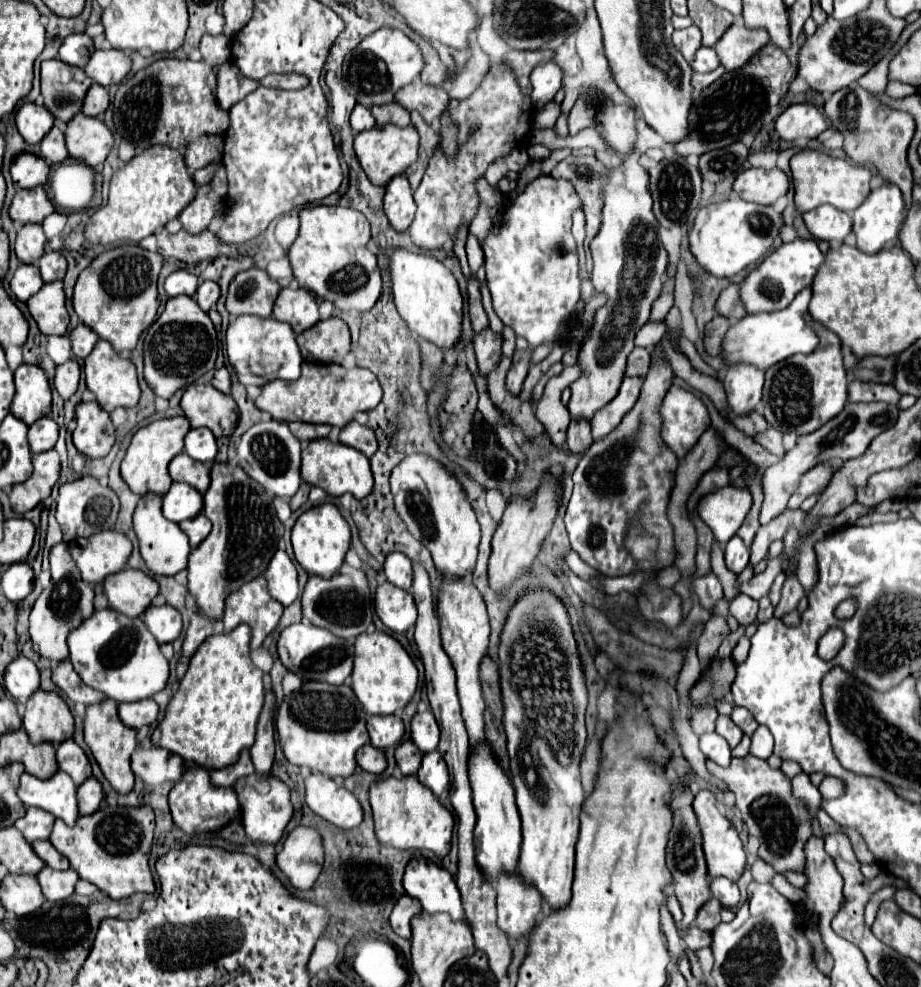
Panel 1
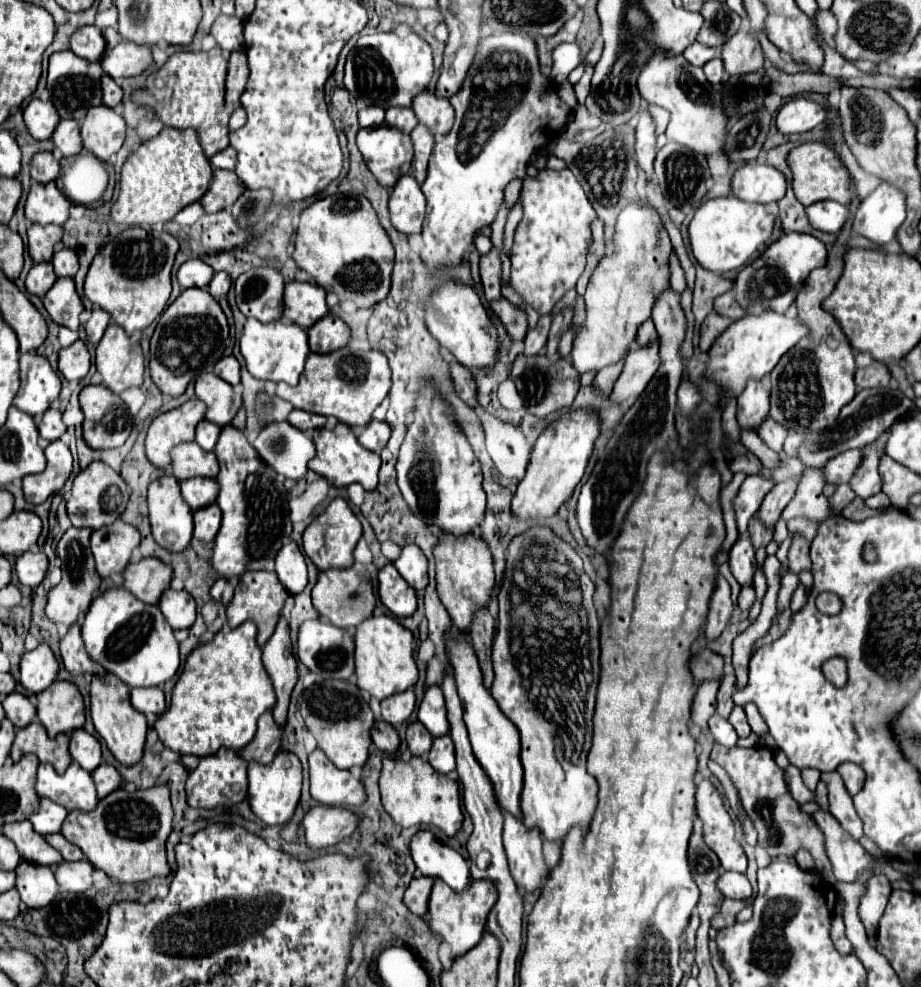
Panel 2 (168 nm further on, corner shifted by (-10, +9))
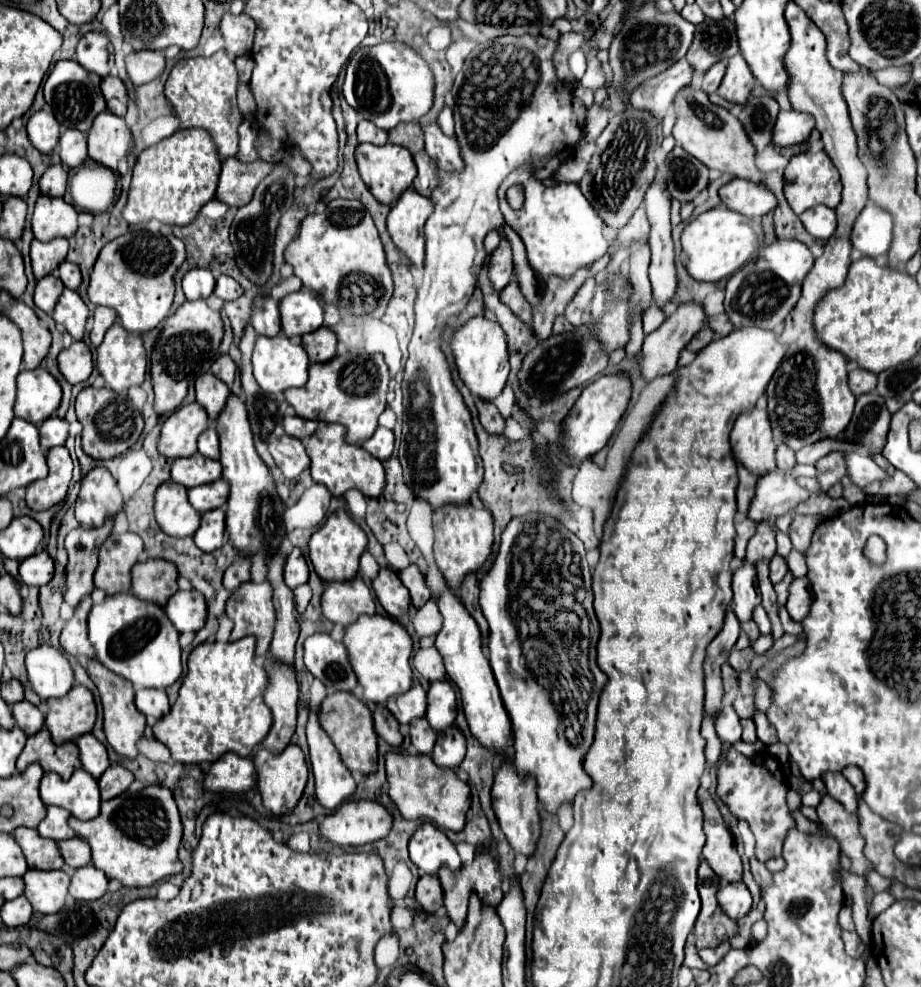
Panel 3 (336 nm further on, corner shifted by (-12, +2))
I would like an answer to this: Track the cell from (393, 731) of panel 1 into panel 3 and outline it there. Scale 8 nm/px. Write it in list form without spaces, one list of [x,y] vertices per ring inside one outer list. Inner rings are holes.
[[[414,682],[408,694],[400,694],[400,698],[390,698],[386,706],[400,724],[408,724],[410,720],[422,718],[426,714],[426,690],[420,686],[420,682]]]

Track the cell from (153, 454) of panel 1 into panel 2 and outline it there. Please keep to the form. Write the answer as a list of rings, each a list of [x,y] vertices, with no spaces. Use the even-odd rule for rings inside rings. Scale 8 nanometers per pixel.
[[[192,397],[184,405],[152,419],[146,433],[146,457],[158,469],[170,469],[170,451],[184,441],[194,441],[194,429],[204,419],[206,405]]]

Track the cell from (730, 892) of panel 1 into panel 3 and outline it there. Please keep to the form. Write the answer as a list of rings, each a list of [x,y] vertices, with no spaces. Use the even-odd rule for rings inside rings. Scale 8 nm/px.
[[[732,882],[718,890],[718,904],[728,918],[738,920],[750,912],[752,896],[744,882]]]

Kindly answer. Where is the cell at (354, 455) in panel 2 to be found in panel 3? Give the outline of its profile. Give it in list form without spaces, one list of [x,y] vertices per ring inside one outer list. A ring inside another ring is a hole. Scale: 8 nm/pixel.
[[[320,424],[320,428],[304,442],[306,452],[312,460],[310,472],[314,482],[324,484],[334,496],[342,496],[344,492],[356,488],[364,496],[378,496],[384,490],[384,466],[378,458],[372,458],[364,448],[344,442],[344,426],[340,424]]]

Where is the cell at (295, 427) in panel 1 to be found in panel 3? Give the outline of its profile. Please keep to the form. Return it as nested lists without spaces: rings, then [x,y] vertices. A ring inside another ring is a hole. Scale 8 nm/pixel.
[[[284,416],[284,430],[286,430],[288,436],[294,436],[294,438],[302,440],[302,438],[314,434],[316,422],[300,418],[300,416]]]

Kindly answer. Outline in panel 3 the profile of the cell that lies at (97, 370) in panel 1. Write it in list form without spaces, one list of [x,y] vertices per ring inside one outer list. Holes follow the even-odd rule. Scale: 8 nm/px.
[[[114,324],[106,336],[104,342],[96,348],[96,366],[106,380],[106,386],[114,392],[126,392],[130,386],[138,386],[144,382],[146,376],[146,350],[140,334],[128,334],[120,324]]]

